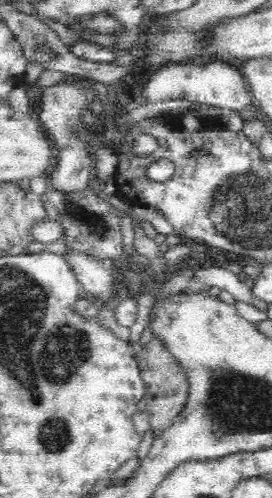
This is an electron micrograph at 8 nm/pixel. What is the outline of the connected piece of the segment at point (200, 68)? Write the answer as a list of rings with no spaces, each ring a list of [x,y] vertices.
[[[215,59],[205,65],[192,65],[185,62],[170,63],[155,67],[149,82],[145,86],[147,103],[159,103],[166,100],[185,99],[191,102],[206,103],[221,107],[224,110],[242,110],[253,108],[253,99],[250,96],[244,73],[238,65]]]

